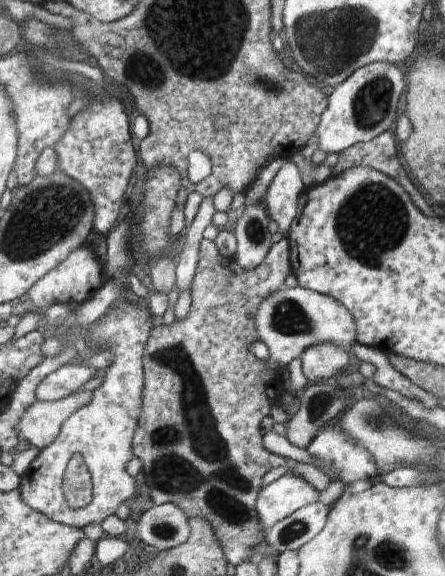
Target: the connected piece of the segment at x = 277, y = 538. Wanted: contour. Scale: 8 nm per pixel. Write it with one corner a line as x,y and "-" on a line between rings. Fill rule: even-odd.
319,502
300,507
269,528
265,542
279,554
298,550
325,527
329,509

